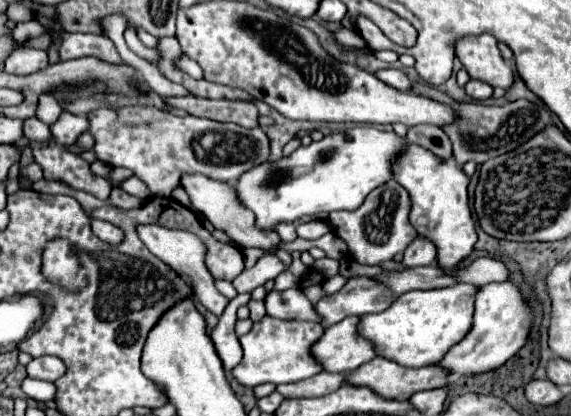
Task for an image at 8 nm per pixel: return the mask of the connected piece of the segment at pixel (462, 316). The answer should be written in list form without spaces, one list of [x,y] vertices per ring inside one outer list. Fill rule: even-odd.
[[[472,284],[406,292],[398,296],[384,312],[360,316],[358,334],[374,346],[376,356],[388,358],[404,368],[436,364],[470,330],[474,314],[474,292],[476,286]]]

